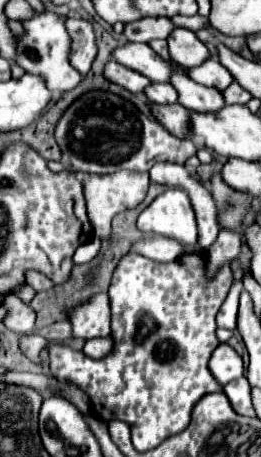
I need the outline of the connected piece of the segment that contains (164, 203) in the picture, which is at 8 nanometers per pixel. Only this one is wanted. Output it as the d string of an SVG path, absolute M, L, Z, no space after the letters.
M167 189L137 219L137 227L149 235L163 235L179 243L197 243L195 211L185 189Z

